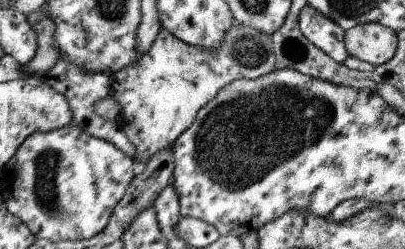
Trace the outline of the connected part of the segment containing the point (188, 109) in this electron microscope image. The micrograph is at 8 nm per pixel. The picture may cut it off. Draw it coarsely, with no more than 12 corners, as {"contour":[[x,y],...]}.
{"contour":[[235,24],[219,54],[162,28],[110,80],[146,162],[225,85],[275,69],[272,38]]}

